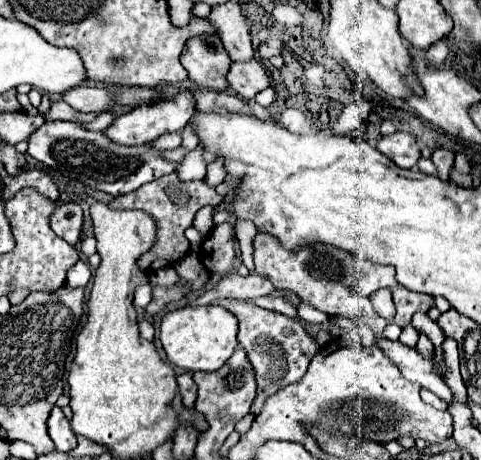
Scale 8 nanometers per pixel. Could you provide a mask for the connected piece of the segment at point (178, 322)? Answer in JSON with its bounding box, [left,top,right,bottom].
[159,305,237,371]

